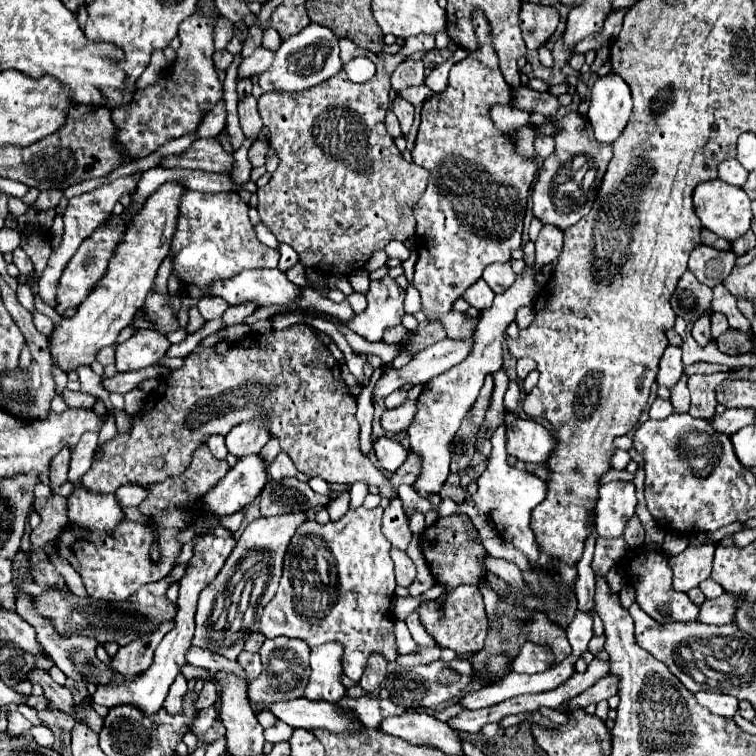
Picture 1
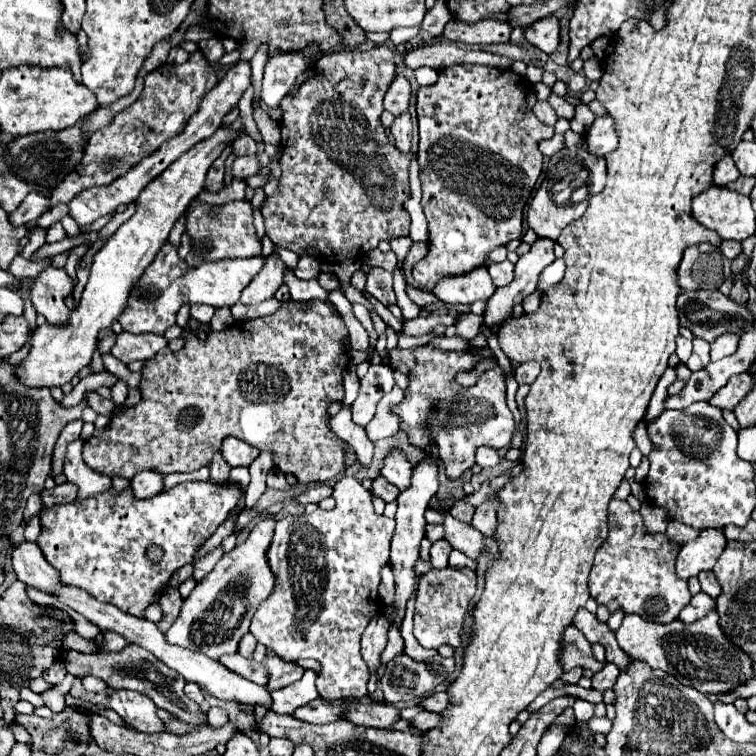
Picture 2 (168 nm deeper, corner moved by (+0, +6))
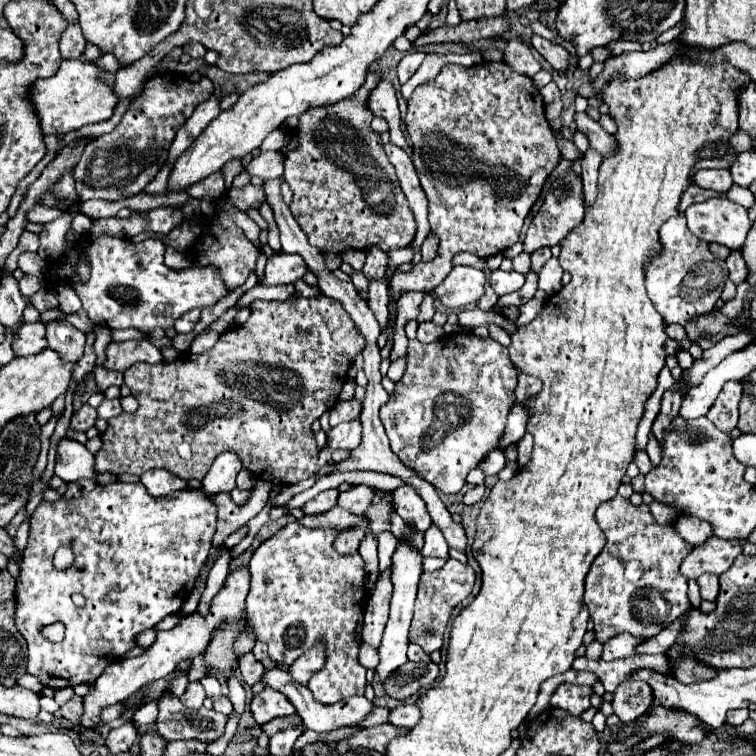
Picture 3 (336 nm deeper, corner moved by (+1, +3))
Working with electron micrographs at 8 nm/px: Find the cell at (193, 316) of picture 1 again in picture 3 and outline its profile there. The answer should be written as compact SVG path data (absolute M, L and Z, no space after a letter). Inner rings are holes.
M324 294L314 296L314 298L300 298L300 296L292 296L284 302L266 302L266 300L254 300L250 306L252 310L250 318L242 324L236 326L232 330L226 330L224 334L220 334L220 340L204 354L196 356L196 354L184 354L174 362L158 362L158 364L134 364L132 368L128 368L124 372L124 384L130 388L132 396L138 400L138 410L134 414L120 414L112 420L108 420L108 430L102 434L102 448L96 454L96 472L112 472L112 474L122 474L122 472L130 472L130 474L138 474L142 476L146 470L152 468L166 468L172 474L184 478L184 480L202 480L204 474L208 472L208 468L212 466L214 458L226 450L234 452L242 466L252 472L258 478L266 478L268 482L274 484L298 484L300 480L306 480L314 474L316 462L318 462L318 448L316 448L316 440L314 440L314 432L312 432L312 422L318 420L324 410L330 410L336 400L338 394L346 382L346 372L350 368L350 362L364 350L366 340L360 334L360 330L356 328L356 324L352 322L352 318L348 316L348 312L344 310L344 306L338 300L332 300Z

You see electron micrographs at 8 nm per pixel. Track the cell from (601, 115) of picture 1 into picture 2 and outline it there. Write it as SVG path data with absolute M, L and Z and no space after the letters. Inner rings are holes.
M609 113L593 121L587 133L587 145L589 145L589 151L595 155L607 155L615 151L615 147L619 145L619 135L615 129L615 119Z

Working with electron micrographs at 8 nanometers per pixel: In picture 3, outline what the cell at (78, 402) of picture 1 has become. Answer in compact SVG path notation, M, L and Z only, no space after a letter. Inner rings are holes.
M104 400L100 406L98 406L98 416L104 418L104 420L110 420L114 416L118 416L122 412L122 406L120 406L120 400Z

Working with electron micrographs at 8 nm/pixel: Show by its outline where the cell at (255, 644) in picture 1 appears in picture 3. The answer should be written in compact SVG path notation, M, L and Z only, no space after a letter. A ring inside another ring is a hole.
M246 654L246 658L240 660L238 668L242 672L242 684L246 686L254 686L264 674L264 666L254 658L254 654Z

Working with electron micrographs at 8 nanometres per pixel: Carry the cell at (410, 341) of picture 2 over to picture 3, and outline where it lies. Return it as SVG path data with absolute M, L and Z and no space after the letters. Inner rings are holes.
M274 254L268 258L264 278L260 284L276 286L276 284L292 284L306 274L306 264L300 254Z

